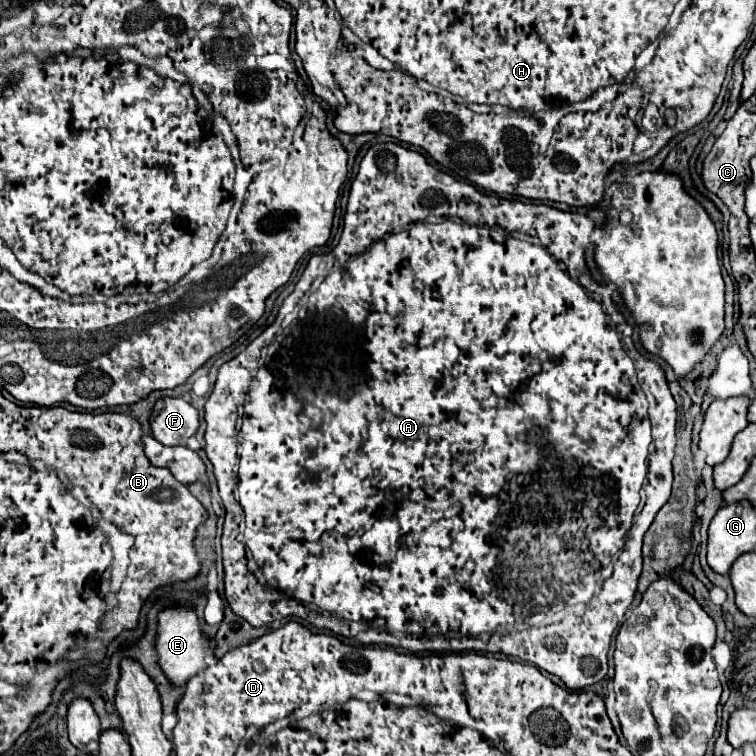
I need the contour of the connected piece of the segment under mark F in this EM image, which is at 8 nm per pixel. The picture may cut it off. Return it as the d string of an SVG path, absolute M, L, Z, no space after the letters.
M163 397L153 405L149 423L151 435L163 445L185 445L199 427L199 413L181 397Z

